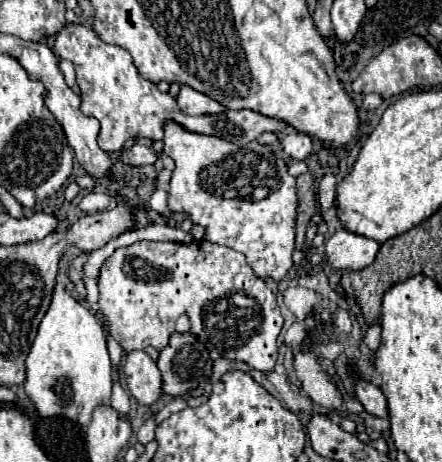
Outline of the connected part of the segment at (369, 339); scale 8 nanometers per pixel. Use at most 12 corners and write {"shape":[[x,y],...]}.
{"shape":[[368,326],[364,342],[370,350],[380,346],[380,326]]}

